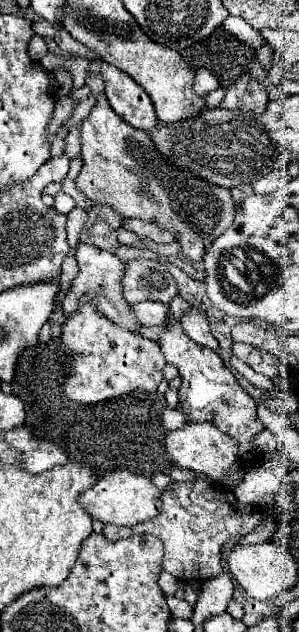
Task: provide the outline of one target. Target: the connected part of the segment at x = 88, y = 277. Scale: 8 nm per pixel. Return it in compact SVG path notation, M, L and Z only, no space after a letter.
M80 244L78 250L76 250L76 260L78 260L78 276L74 278L74 286L72 286L72 294L66 296L62 310L65 314L69 314L76 310L76 302L80 296L90 296L94 300L94 304L104 310L104 314L116 322L118 326L122 326L124 330L130 330L134 334L140 334L140 322L132 316L132 310L130 310L130 304L124 300L124 296L120 296L120 280L124 278L124 262L120 258L116 258L112 252L102 252L90 244Z

